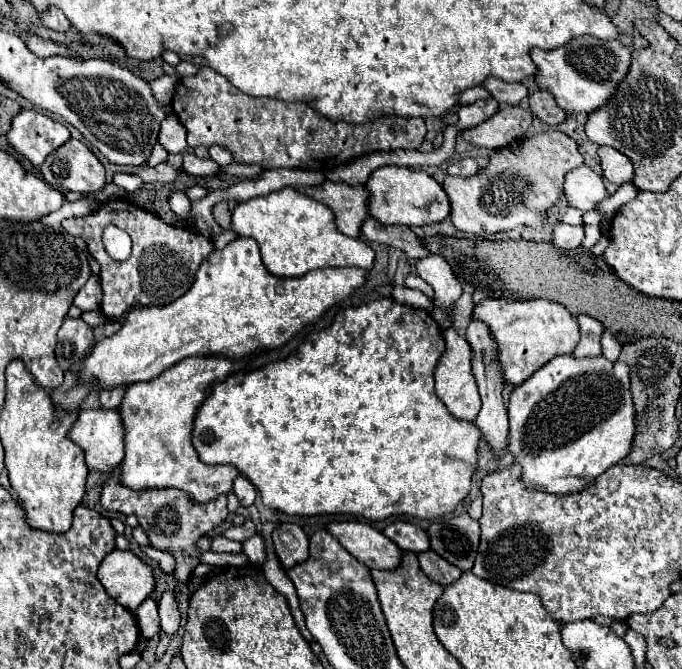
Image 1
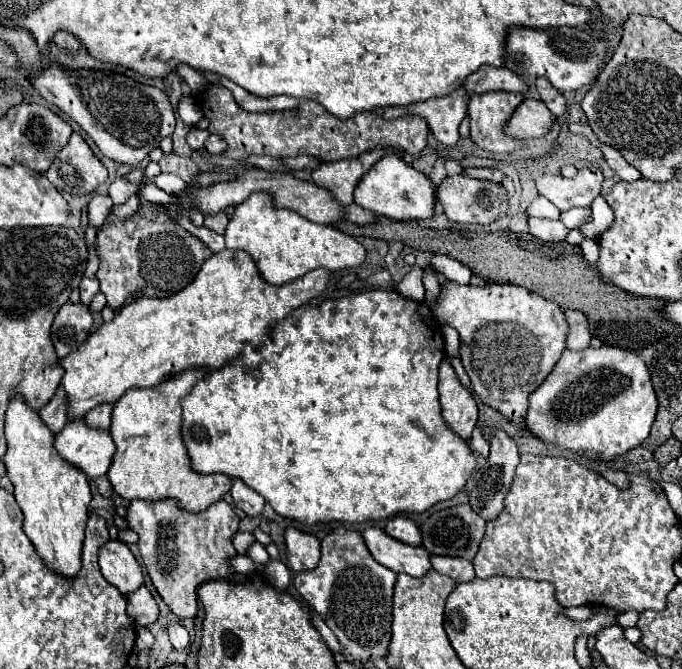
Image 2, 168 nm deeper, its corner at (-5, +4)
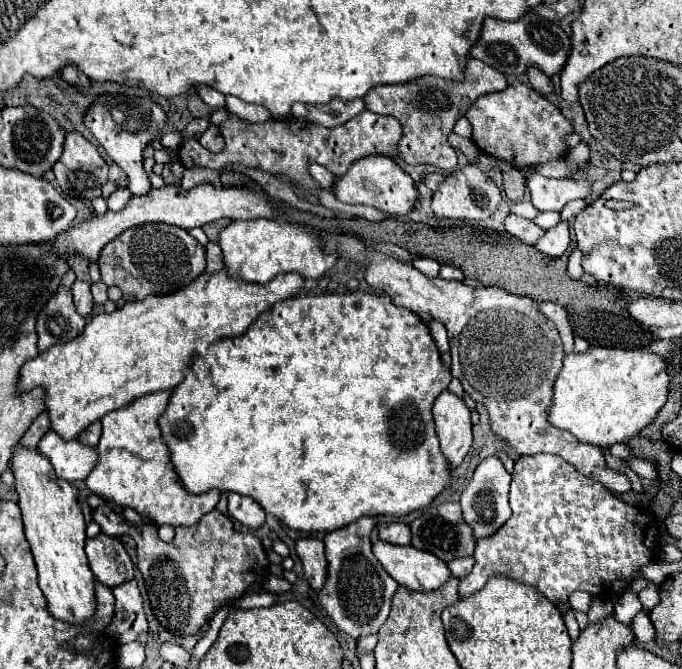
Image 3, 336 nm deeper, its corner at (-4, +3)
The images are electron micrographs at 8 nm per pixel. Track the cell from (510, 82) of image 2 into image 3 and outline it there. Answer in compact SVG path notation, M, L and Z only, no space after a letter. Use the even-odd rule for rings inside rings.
M466 60L464 68L464 80L444 80L438 76L420 76L416 80L404 82L404 84L388 84L388 86L374 86L366 96L364 104L366 110L394 116L402 124L402 138L396 146L398 160L404 160L412 166L416 164L430 164L444 172L452 172L456 168L456 150L448 144L448 136L452 134L452 128L458 118L466 114L466 110L476 102L476 98L498 92L508 86L504 74L494 70L492 66L486 66L480 60Z

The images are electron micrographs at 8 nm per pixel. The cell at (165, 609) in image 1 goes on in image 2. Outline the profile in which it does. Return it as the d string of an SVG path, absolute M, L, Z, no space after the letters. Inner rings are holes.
M173 621L167 625L167 635L169 635L169 641L175 649L187 649L189 647L189 633L179 621Z

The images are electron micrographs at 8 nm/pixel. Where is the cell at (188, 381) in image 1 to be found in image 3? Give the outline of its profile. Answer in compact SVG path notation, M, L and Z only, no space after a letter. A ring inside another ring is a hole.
M170 390L148 394L132 402L132 406L124 406L124 410L114 410L110 416L104 416L102 436L96 446L98 462L84 482L96 496L114 502L116 506L136 510L142 518L154 522L156 526L192 526L216 508L220 492L208 490L192 496L178 482L170 466L168 446L158 430L158 418L166 410L168 398Z

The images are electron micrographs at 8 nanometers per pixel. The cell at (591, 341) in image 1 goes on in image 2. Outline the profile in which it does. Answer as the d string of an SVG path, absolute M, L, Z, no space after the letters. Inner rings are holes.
M565 311L565 317L569 321L569 337L567 337L567 349L571 351L581 351L589 347L593 333L589 329L589 321L583 313L579 311Z

